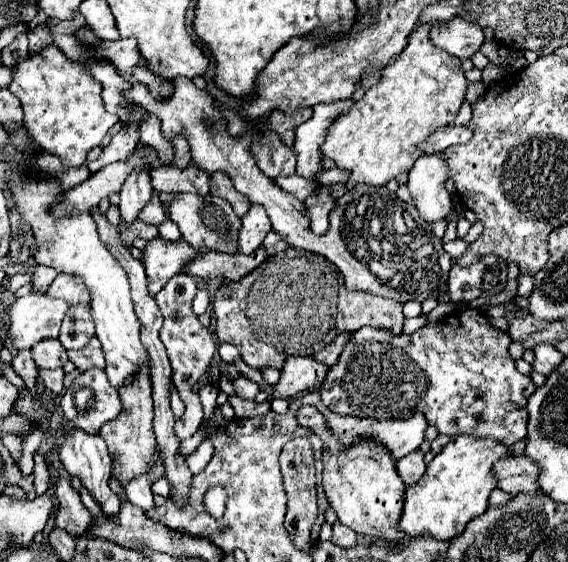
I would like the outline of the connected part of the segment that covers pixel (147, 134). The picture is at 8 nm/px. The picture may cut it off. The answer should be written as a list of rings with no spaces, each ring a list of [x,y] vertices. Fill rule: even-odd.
[[[144,112],[142,118],[146,118],[146,120],[142,120],[142,126],[140,126],[140,140],[146,144],[154,144],[154,148],[158,148],[162,152],[162,156],[170,158],[170,144],[166,144],[166,140],[162,140],[158,118],[148,112]]]

